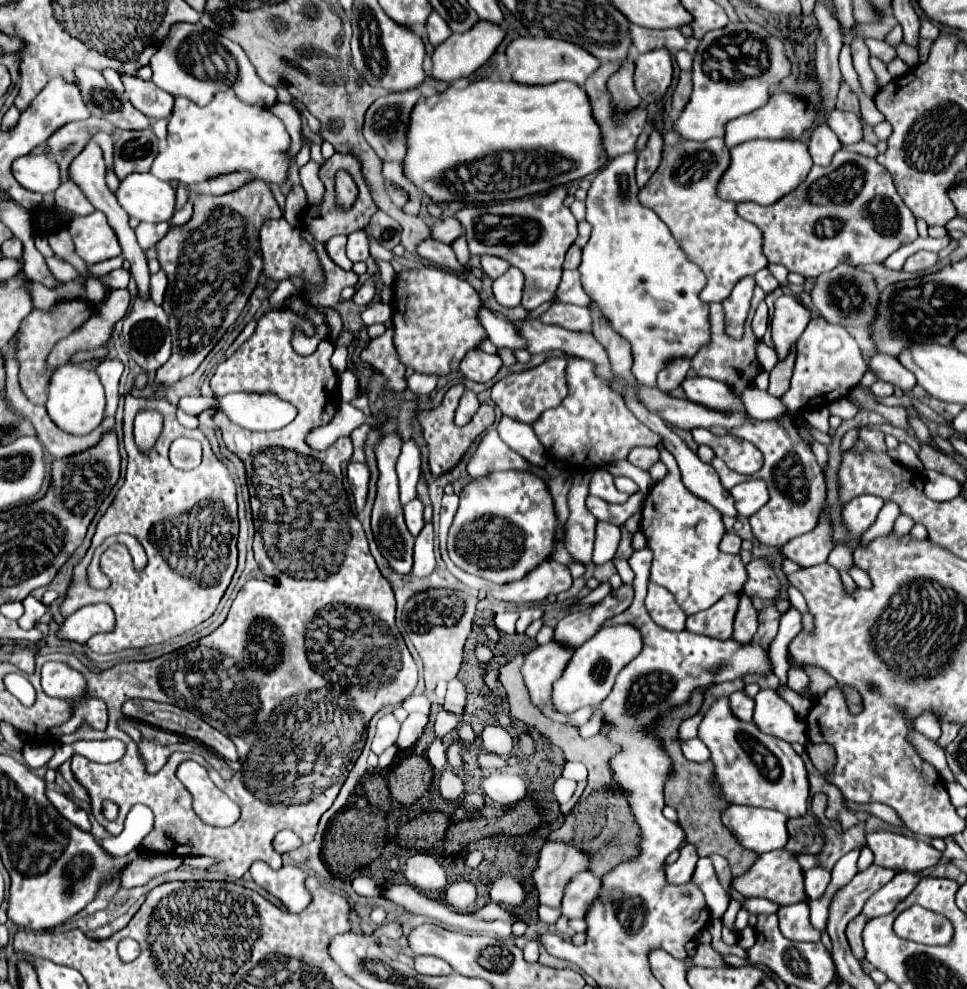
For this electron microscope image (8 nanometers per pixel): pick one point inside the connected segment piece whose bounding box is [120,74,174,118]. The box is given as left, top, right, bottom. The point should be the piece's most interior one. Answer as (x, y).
(149, 99)

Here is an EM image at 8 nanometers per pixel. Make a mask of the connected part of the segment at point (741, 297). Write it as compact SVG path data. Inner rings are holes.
M746 276L744 280L740 280L734 286L734 290L728 296L728 300L722 302L722 306L726 310L726 316L728 316L728 334L730 336L738 336L740 338L744 320L748 316L748 308L750 308L750 298L752 298L754 286L756 286L754 276Z

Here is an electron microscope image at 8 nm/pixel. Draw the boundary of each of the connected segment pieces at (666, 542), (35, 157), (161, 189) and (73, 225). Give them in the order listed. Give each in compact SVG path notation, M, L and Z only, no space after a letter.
M666 448L660 450L660 460L666 464L668 474L650 488L642 508L642 534L654 554L650 580L670 590L680 608L690 616L708 610L726 594L740 594L748 574L740 556L718 550L726 534L720 512L684 488L678 464Z
M28 154L16 158L12 162L12 174L20 186L38 194L56 192L60 186L60 170L44 154Z
M130 174L116 192L120 206L146 222L168 222L176 212L176 188L148 174Z
M100 210L92 212L88 216L76 216L68 224L68 230L76 244L78 256L86 264L104 262L104 260L110 260L110 258L122 254L118 238L116 238L114 230L110 228L104 212L100 212Z

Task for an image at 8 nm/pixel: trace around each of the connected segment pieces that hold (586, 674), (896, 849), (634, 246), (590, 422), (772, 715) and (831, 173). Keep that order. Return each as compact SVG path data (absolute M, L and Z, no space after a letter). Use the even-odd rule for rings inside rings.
M632 624L602 628L592 640L584 642L574 652L562 678L554 684L554 694L552 694L554 706L564 714L570 714L582 706L598 708L600 702L604 700L604 696L608 696L608 692L612 690L612 682L614 682L616 674L642 652L642 646L644 646L642 634Z
M888 830L866 834L866 846L872 850L876 866L894 872L922 872L936 866L942 858L942 852L928 842Z
M624 154L624 156L618 156L614 160L610 160L600 172L598 176L594 178L590 190L588 190L588 198L586 198L586 220L590 222L592 226L592 236L588 240L588 244L584 246L584 252L582 252L582 264L578 266L580 270L580 280L582 280L582 288L586 290L586 294L590 296L590 300L600 308L600 312L606 316L606 320L612 324L612 328L630 342L630 348L632 348L632 358L634 358L634 364L632 364L632 374L636 376L636 380L640 384L648 384L648 386L656 386L656 376L662 368L666 368L672 360L676 358L694 358L698 354L698 350L702 346L708 346L710 344L710 322L708 322L708 304L700 300L700 292L702 288L706 286L706 276L704 272L700 272L700 268L696 268L696 264L688 262L688 258L684 256L684 252L680 252L680 248L676 246L676 240L672 240L672 234L668 232L666 224L646 206L640 206L638 202L638 184L636 184L636 176L634 176L634 168L636 168L636 154Z
M568 358L568 396L564 398L564 402L554 408L548 410L540 416L540 420L534 424L534 432L538 436L538 440L542 442L542 446L546 448L546 452L552 458L558 458L566 464L568 470L590 470L590 468L604 468L608 462L612 460L622 460L628 456L628 452L634 446L658 446L660 444L660 436L654 434L650 428L646 428L624 404L622 396L618 396L616 392L612 392L610 384L604 384L604 380L596 378L594 368L588 360L576 360L576 358Z
M760 690L754 702L754 724L760 726L764 734L806 746L804 722L796 720L796 712L774 690Z
M840 150L830 166L814 166L806 180L778 202L770 206L740 202L736 212L740 218L750 220L762 230L762 252L770 264L782 264L790 272L796 272L804 278L816 278L820 276L820 272L828 272L842 262L850 262L856 266L884 262L900 246L918 238L914 214L910 212L910 208L906 208L904 200L896 192L890 174L874 158L866 158L850 150Z

